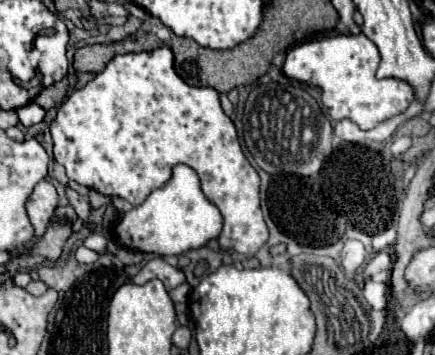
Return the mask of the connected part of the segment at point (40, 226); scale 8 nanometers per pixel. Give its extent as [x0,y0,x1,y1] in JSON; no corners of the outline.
[26,179,58,237]

